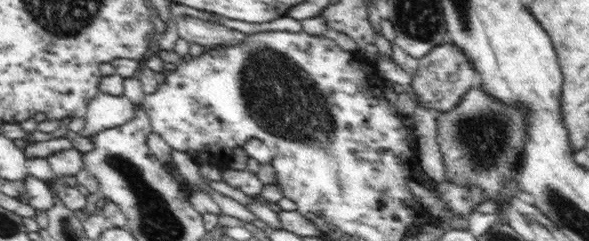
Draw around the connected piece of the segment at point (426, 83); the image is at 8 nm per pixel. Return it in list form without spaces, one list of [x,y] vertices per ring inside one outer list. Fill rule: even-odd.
[[[452,41],[436,45],[425,57],[418,58],[418,67],[412,76],[412,87],[417,95],[417,103],[433,112],[453,109],[465,92],[475,86],[481,86],[481,74],[473,68],[465,52]]]

